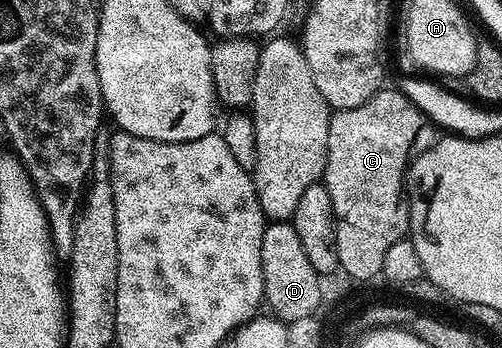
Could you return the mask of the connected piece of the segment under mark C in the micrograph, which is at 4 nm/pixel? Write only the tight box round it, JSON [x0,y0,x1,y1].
[323,89,427,281]

